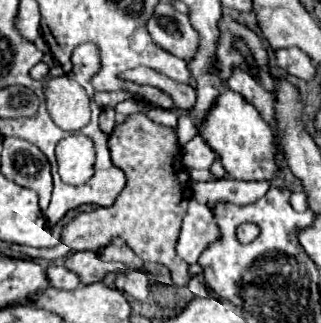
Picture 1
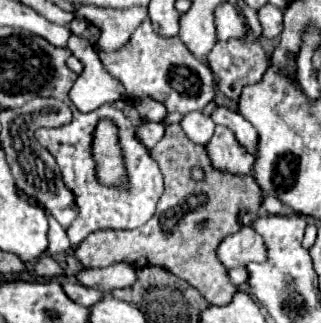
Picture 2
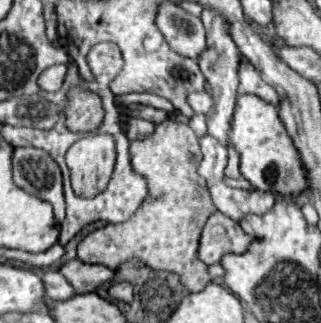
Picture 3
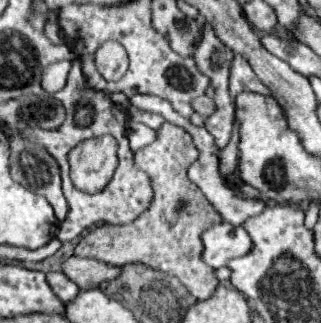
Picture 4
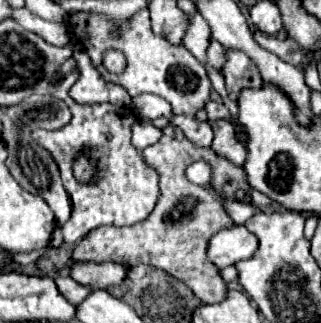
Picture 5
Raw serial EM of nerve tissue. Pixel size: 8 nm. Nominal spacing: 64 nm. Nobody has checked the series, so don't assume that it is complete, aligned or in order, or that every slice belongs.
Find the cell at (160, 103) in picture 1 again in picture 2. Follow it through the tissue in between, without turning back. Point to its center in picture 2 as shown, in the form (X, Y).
(150, 66)

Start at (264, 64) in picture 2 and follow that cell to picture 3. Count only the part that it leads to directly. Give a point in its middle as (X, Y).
(250, 83)

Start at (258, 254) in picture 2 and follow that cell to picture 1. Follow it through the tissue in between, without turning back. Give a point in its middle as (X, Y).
(198, 231)

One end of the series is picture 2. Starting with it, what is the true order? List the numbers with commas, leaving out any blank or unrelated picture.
2, 5, 4, 3, 1

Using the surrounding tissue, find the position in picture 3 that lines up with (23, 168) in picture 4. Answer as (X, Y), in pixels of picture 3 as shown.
(24, 173)

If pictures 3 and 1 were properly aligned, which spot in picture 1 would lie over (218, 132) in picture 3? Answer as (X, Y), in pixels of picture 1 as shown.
(206, 127)

